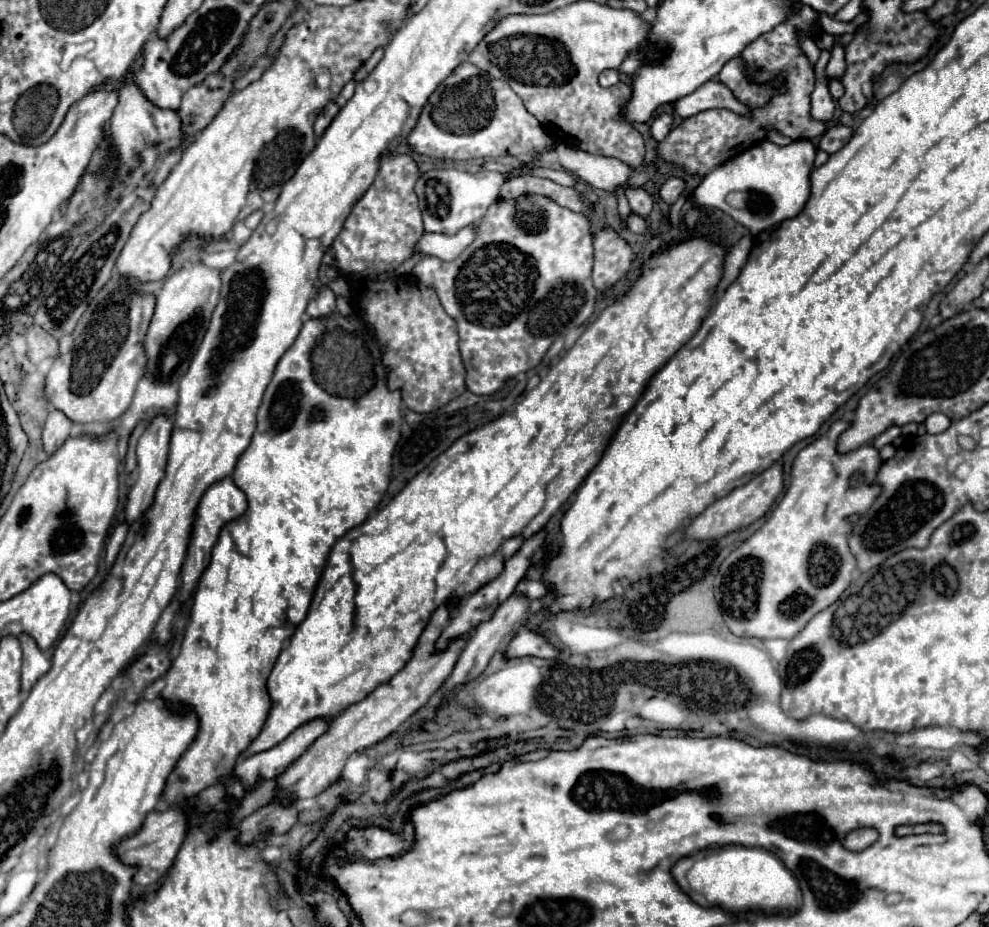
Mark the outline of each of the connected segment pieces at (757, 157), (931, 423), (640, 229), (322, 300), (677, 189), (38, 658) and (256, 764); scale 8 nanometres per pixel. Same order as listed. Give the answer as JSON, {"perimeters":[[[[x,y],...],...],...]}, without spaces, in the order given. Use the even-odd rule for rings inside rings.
{"perimeters":[[[[799,139],[785,147],[771,141],[755,143],[749,151],[743,151],[735,159],[729,159],[727,163],[715,167],[709,175],[705,175],[697,189],[693,189],[693,193],[689,195],[689,203],[693,207],[721,209],[737,219],[737,223],[745,225],[753,235],[757,235],[771,225],[795,217],[803,209],[809,197],[809,173],[813,169],[815,153],[817,149],[809,139]],[[735,191],[739,199],[743,195],[743,201],[737,203],[737,207],[727,203],[727,197]]],[[[933,413],[923,421],[923,425],[925,425],[925,429],[929,433],[941,433],[951,425],[951,419],[947,415],[943,415],[943,413]]],[[[631,213],[631,215],[625,219],[625,225],[627,225],[633,233],[645,233],[645,229],[647,229],[645,219],[639,217],[639,215],[635,215],[635,213]]],[[[323,289],[315,299],[307,305],[307,317],[309,319],[325,319],[335,311],[335,295],[331,289]]],[[[671,177],[671,179],[667,179],[667,181],[663,183],[659,195],[661,195],[661,199],[663,199],[665,203],[673,205],[673,203],[677,201],[677,197],[683,193],[683,189],[685,189],[685,181],[683,181],[683,179],[677,179],[677,177]]],[[[19,635],[19,643],[23,649],[23,671],[21,671],[21,691],[29,691],[35,681],[45,675],[51,667],[51,661],[43,655],[37,643],[29,635]]],[[[315,719],[299,729],[295,729],[283,743],[277,747],[271,747],[269,751],[261,751],[257,755],[249,755],[245,759],[239,759],[235,765],[235,775],[253,789],[259,779],[273,779],[281,775],[319,735],[327,731],[325,719]]]]}

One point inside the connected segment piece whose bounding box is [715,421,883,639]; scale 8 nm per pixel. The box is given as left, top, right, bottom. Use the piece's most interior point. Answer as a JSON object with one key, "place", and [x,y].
{"place":[763,585]}

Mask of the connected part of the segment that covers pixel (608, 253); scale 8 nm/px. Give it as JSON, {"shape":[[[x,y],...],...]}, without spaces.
{"shape":[[[603,227],[593,235],[595,247],[595,271],[593,285],[597,291],[605,291],[615,285],[631,267],[631,245],[621,239],[611,227]]]}

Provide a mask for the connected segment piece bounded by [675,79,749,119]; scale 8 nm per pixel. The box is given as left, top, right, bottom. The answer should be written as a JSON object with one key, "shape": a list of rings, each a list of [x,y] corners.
{"shape":[[[713,79],[709,83],[703,83],[697,91],[681,97],[675,103],[675,111],[683,119],[697,115],[701,111],[707,111],[707,109],[715,109],[715,107],[737,111],[737,115],[749,115],[749,107],[745,103],[737,101],[723,83],[713,81]]]}

